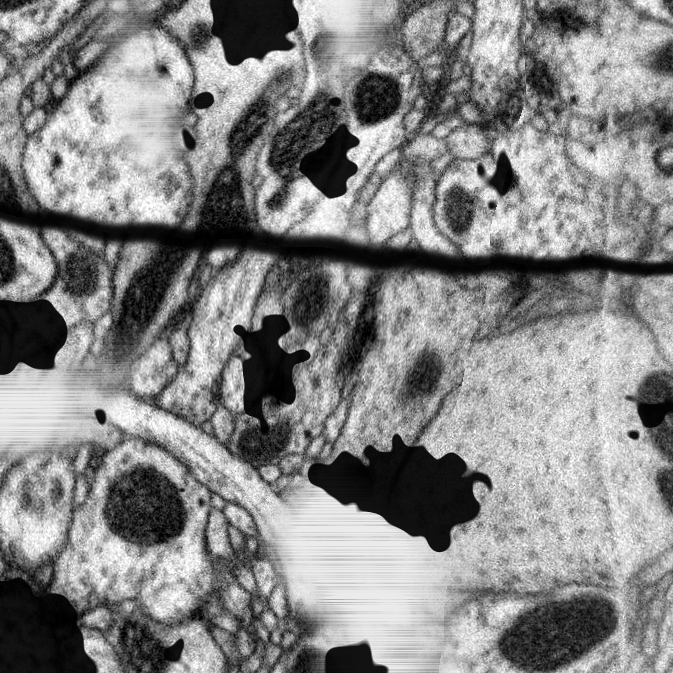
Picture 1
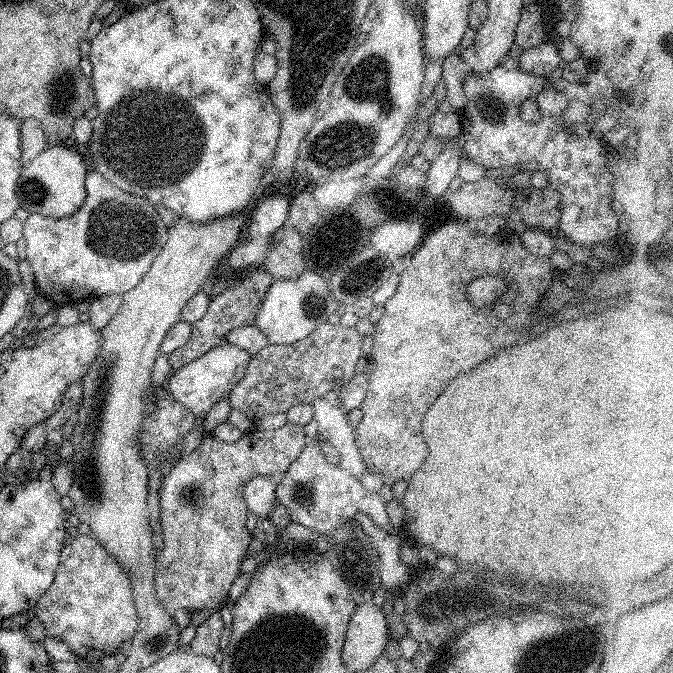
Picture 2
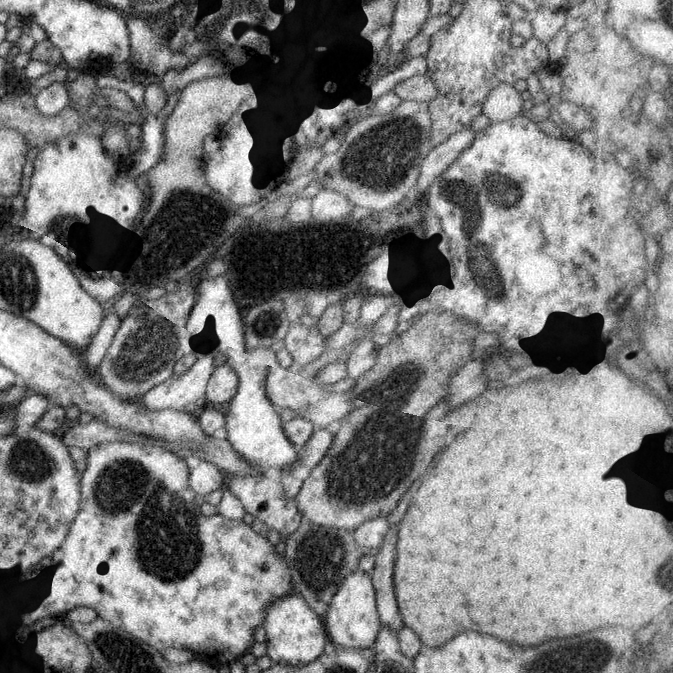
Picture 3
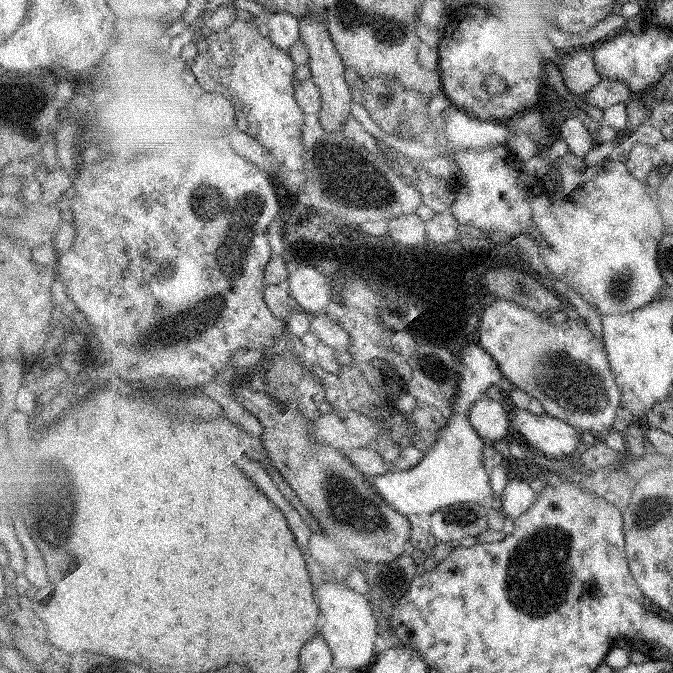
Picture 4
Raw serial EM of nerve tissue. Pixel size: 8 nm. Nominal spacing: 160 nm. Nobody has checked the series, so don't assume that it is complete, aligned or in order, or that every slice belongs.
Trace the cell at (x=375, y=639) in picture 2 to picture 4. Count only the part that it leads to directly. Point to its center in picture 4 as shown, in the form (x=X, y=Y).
(x=346, y=624)

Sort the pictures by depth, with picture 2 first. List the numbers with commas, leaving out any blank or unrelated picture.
2, 1, 3, 4

